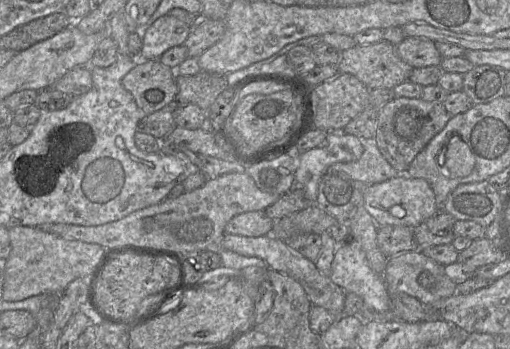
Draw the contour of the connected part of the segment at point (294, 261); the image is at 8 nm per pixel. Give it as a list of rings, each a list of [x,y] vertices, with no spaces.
[[[224,234],[222,249],[235,252],[245,257],[262,259],[269,269],[288,275],[295,279],[306,292],[312,305],[323,307],[334,317],[343,315],[345,291],[334,284],[329,276],[323,275],[316,267],[315,262],[302,256],[290,248],[283,240],[274,235],[260,237],[243,237],[239,235]]]

